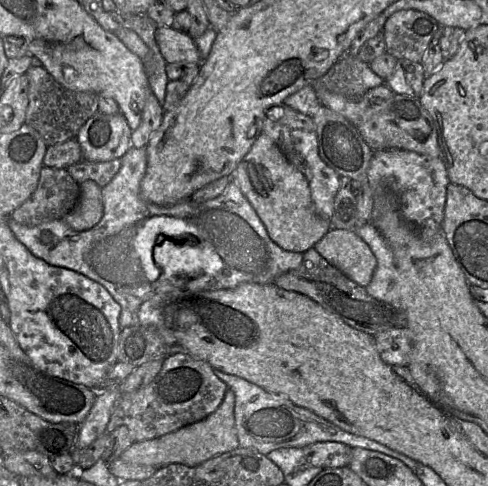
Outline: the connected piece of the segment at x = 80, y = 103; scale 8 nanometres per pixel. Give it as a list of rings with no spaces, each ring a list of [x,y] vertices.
[[[30,65],[25,74],[29,81],[25,123],[41,135],[47,146],[75,138],[83,124],[98,111],[98,95],[94,92],[66,89],[42,66]]]

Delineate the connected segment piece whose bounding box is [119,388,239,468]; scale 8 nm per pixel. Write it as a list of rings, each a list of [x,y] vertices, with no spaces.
[[[229,388],[221,405],[207,418],[184,426],[181,429],[150,440],[134,442],[120,455],[123,461],[134,464],[161,468],[169,464],[197,466],[215,456],[239,447],[234,417],[235,394]]]

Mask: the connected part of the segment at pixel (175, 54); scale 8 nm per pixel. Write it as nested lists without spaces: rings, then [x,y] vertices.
[[[157,26],[155,40],[167,64],[181,65],[202,63],[195,40],[187,33],[172,27]]]

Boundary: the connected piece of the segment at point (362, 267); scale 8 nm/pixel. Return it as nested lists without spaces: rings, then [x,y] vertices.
[[[331,228],[313,248],[358,285],[366,288],[370,283],[377,261],[356,231]]]

